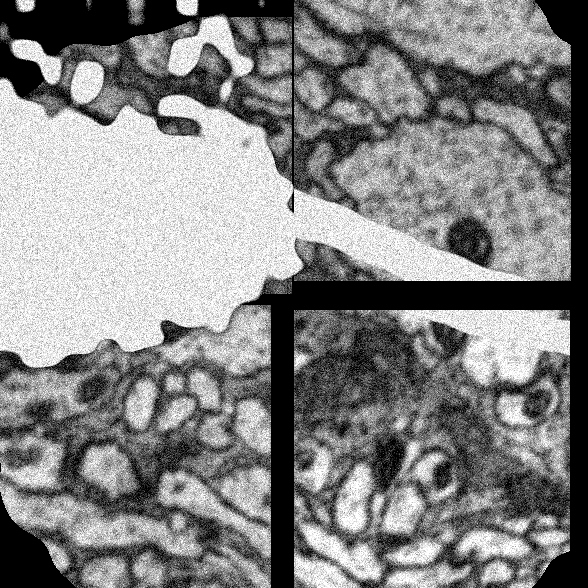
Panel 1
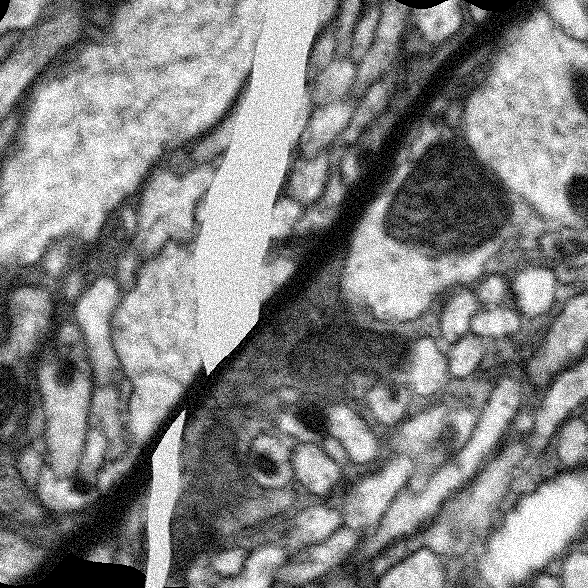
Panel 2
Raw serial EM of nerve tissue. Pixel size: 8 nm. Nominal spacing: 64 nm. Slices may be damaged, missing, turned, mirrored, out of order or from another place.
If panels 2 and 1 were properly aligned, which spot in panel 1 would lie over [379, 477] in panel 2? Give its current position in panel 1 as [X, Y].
[349, 549]

